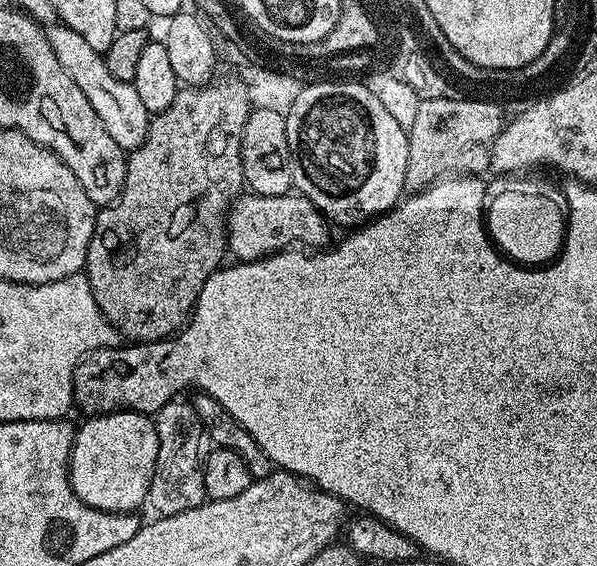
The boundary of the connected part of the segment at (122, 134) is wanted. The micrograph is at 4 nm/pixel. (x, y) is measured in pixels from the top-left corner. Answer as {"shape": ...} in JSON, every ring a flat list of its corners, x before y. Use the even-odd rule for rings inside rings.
{"shape":[[60,22,48,25,45,28,45,37,51,50,55,50,55,58,59,58,59,66,63,66,67,74,71,74,75,86,83,90,87,102,91,102,95,109,95,114,99,114,99,122,107,126,107,134,111,134,115,146,126,150,138,148,147,138,151,119,151,113,139,98,139,90,135,90,132,83,119,82,119,78,114,78,111,70,107,70,104,55,96,52,81,35,75,34,75,30,67,25]]}

